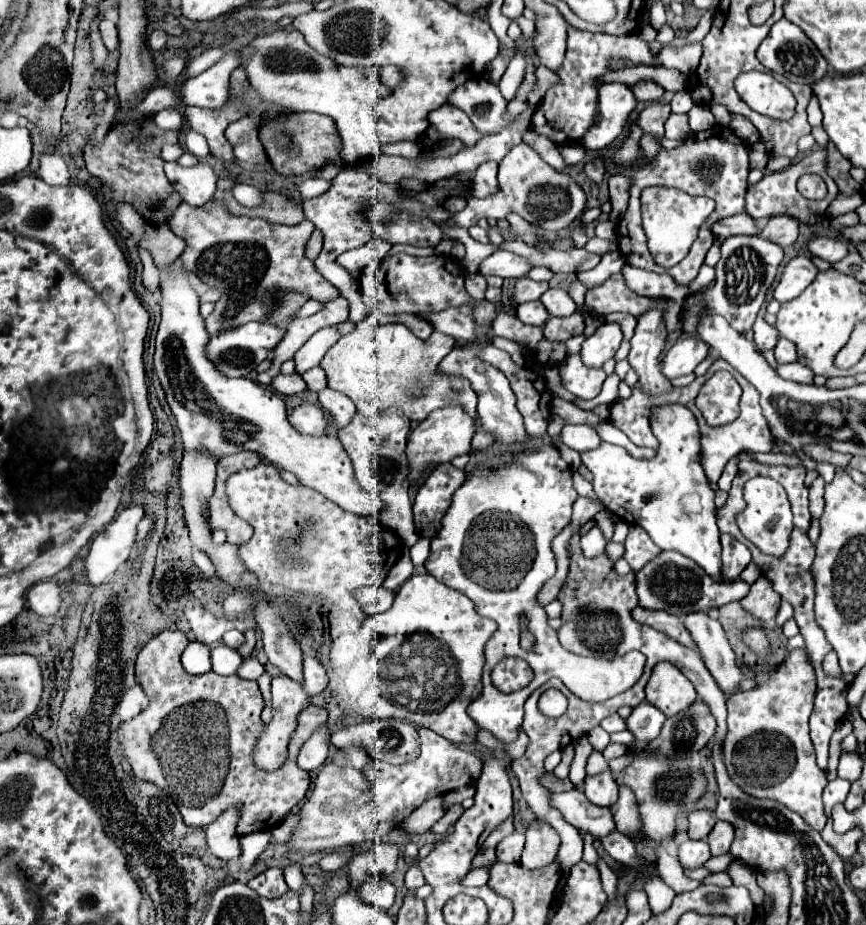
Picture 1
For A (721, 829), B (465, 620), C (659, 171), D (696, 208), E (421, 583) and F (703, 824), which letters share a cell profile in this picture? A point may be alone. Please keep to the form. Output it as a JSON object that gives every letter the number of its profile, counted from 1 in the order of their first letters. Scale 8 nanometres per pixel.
{"A":1,"B":2,"C":3,"D":4,"E":2,"F":5}

